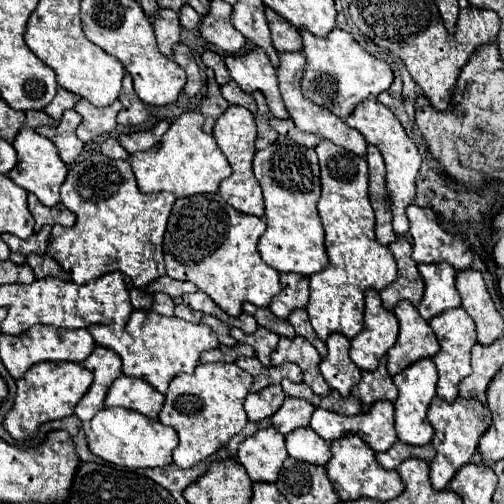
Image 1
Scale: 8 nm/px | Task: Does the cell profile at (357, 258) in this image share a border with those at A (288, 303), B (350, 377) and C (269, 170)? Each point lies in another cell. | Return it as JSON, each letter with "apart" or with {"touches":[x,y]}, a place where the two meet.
{"A":{"touches":[309,292]},"B":{"touches":[338,333]},"C":{"touches":[320,216]}}

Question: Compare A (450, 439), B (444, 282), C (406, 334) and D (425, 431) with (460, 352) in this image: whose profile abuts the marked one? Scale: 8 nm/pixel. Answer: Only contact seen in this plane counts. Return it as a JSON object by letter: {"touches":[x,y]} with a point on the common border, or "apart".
{"A":{"touches":[446,400]},"B":{"touches":[443,311]},"C":{"touches":[436,338]},"D":{"touches":[437,374]}}

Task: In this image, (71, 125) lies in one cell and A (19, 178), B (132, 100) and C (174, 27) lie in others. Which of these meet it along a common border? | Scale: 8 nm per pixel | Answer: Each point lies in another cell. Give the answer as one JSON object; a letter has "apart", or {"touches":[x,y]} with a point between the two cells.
{"A":{"touches":[54,145]},"B":"apart","C":"apart"}

